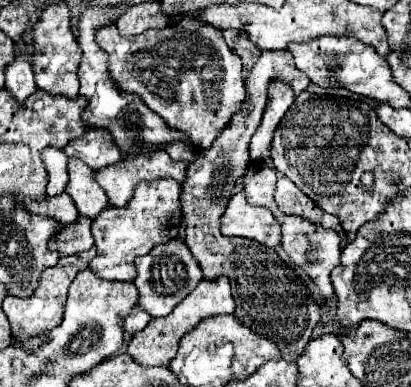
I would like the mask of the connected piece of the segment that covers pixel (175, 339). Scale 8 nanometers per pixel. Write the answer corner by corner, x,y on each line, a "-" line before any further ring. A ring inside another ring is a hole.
217,277
217,281
203,281
201,279
199,285
167,317
151,319
143,331
135,333
129,341
127,353
133,359
137,359
139,365
145,365
145,367
165,365
167,367
171,363
171,359
175,357
179,341
185,333
189,333
199,321
219,315
219,313
233,313
233,309
235,309
235,301
231,297
231,285
229,285
227,277

